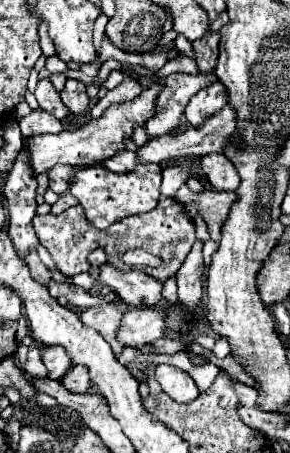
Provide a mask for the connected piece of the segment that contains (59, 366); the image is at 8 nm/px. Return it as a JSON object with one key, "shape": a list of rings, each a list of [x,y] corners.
{"shape":[[[60,345],[42,347],[42,363],[48,367],[48,377],[58,379],[70,369],[70,357]]]}

